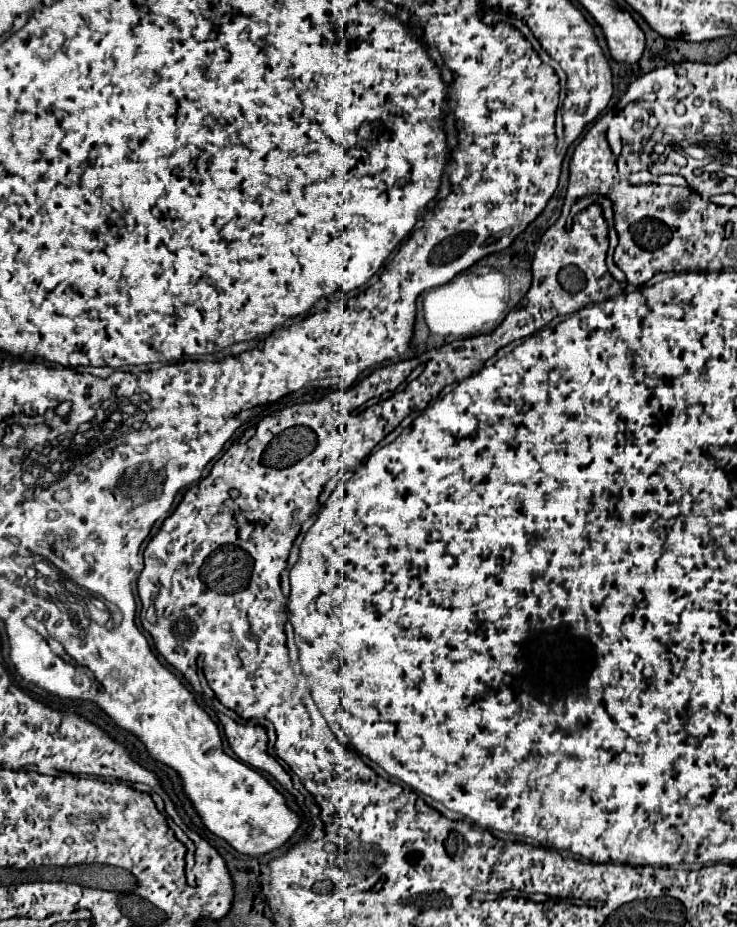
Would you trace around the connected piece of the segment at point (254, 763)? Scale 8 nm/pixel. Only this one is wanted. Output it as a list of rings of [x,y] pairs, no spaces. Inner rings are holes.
[[[219,715],[219,721],[223,725],[229,747],[243,763],[253,769],[267,771],[281,787],[285,787],[291,795],[297,795],[291,785],[289,773],[277,763],[275,757],[267,753],[267,733],[261,725],[243,725],[227,715]]]

